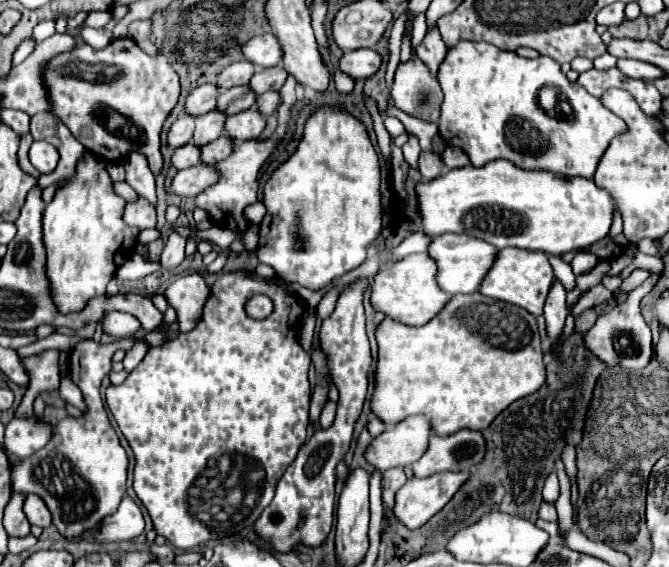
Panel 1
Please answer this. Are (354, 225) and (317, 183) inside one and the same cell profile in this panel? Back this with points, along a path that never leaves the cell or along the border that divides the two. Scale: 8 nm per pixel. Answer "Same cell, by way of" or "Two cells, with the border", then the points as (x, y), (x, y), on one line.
Same cell, by way of (326, 209)

